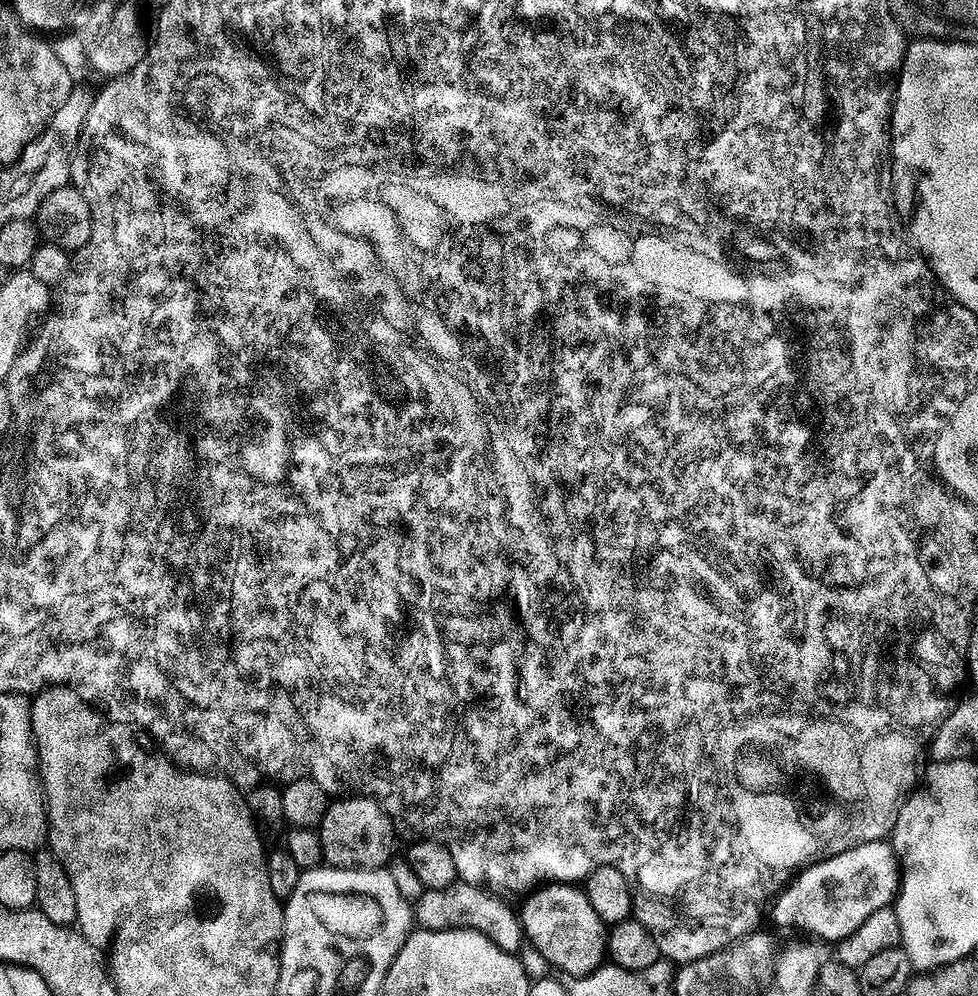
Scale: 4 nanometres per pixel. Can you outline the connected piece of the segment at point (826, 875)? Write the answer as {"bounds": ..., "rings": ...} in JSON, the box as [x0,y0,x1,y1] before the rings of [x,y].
{"bounds":[771,839,900,942],"rings":[[[887,839],[866,842],[801,868],[775,897],[771,905],[772,920],[784,928],[801,928],[820,942],[839,942],[852,934],[874,910],[889,907],[899,887],[900,869],[891,843]]]}

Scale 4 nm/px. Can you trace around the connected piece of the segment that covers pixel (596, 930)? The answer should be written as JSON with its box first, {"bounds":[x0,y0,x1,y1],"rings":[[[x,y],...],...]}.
{"bounds":[518,882,608,977],"rings":[[[549,882],[525,895],[524,905],[519,905],[518,915],[524,928],[524,939],[552,968],[565,972],[565,977],[585,976],[606,960],[608,937],[602,918],[590,906],[590,898],[586,898],[583,887],[572,882]]]}

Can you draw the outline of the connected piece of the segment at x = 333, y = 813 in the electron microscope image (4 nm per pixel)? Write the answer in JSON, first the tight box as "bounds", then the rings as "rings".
{"bounds":[319,795,393,868],"rings":[[[345,795],[331,801],[319,829],[324,864],[334,868],[383,868],[393,859],[392,820],[366,796]]]}

